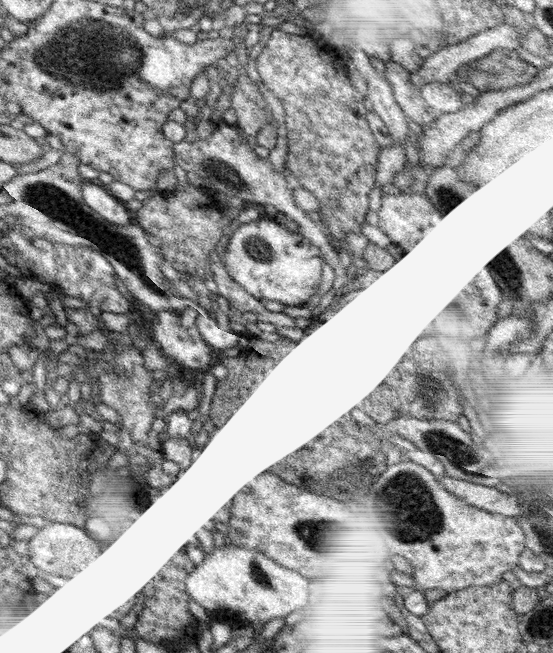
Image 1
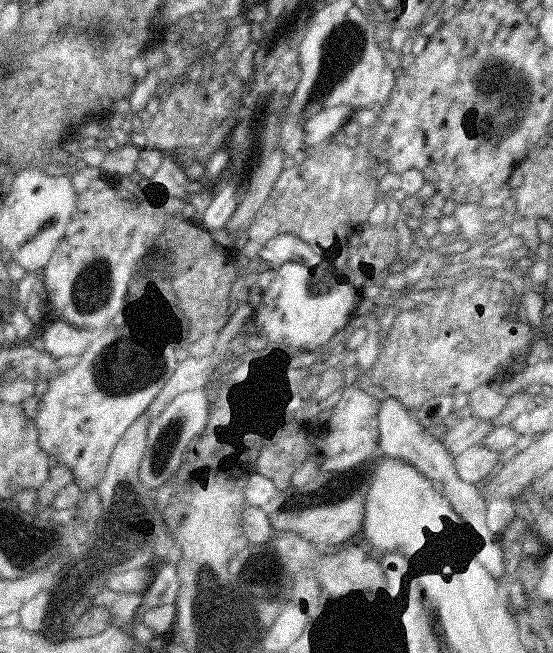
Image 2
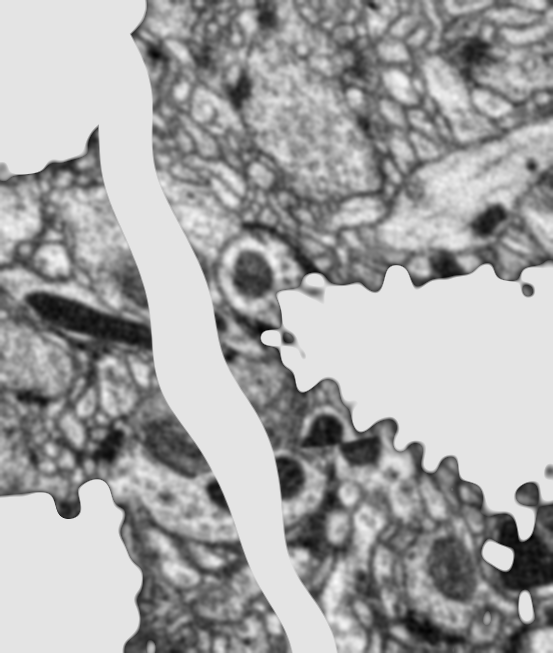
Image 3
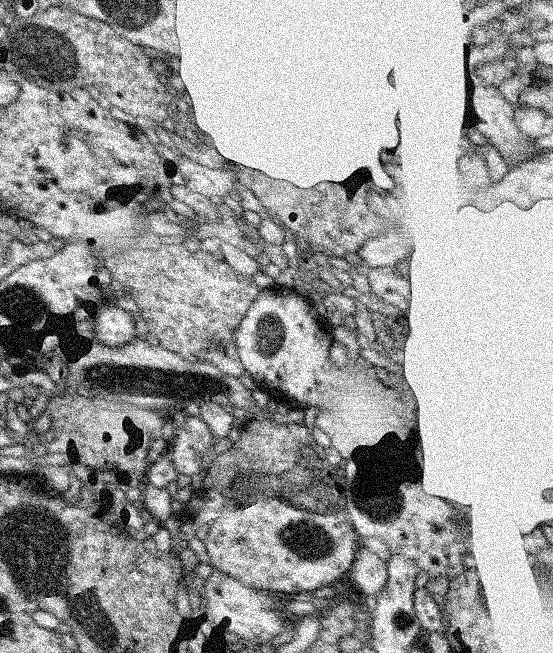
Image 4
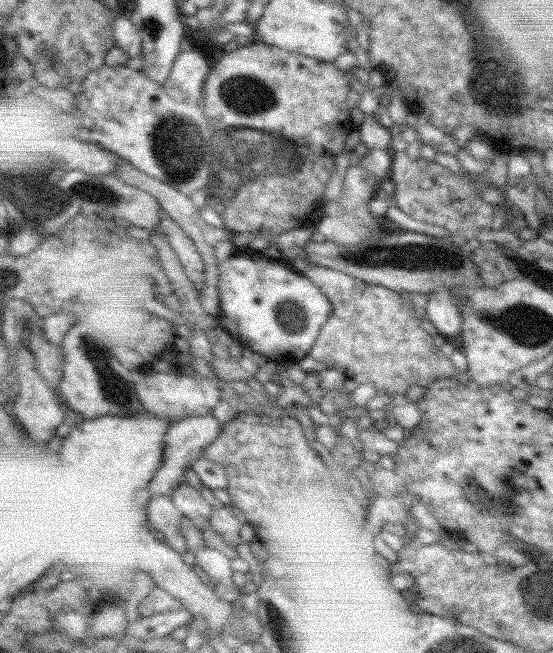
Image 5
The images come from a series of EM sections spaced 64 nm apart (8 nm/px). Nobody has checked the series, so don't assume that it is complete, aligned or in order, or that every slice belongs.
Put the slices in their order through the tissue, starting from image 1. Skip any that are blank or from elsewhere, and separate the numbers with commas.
1, 2, 5, 4, 3

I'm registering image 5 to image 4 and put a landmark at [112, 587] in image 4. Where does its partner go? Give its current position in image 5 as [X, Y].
[440, 34]

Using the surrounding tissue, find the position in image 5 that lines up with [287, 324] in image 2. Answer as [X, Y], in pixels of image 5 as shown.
[244, 292]

